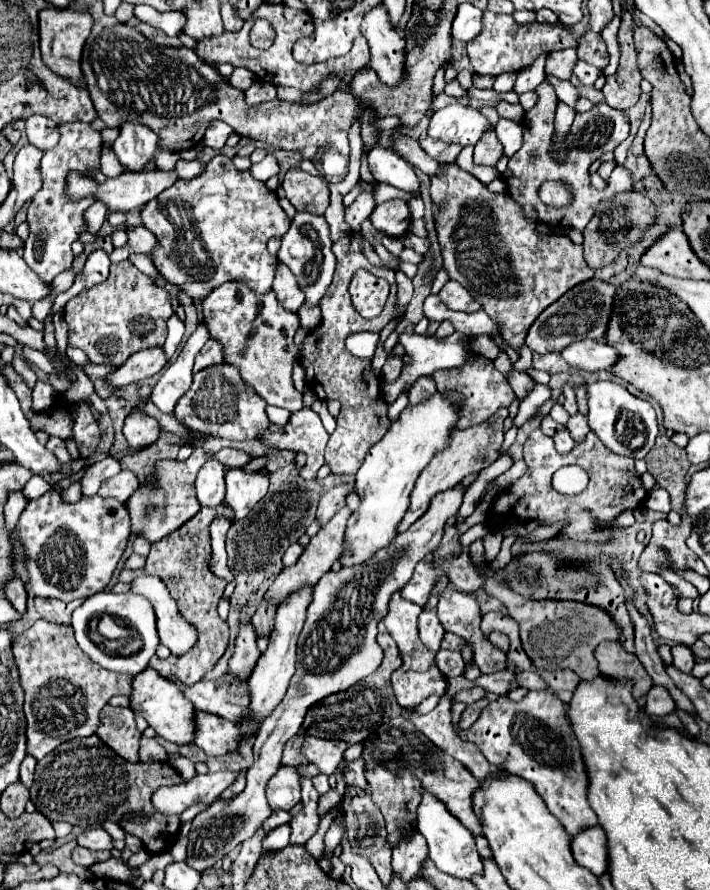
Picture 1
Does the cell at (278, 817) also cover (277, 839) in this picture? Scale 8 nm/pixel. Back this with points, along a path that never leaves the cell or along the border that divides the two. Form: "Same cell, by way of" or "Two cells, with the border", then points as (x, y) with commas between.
Two cells, with the border (265, 834), (270, 833), (270, 831), (273, 831), (274, 829), (276, 829), (276, 827), (279, 827), (280, 825), (285, 825), (286, 823), (289, 823)

